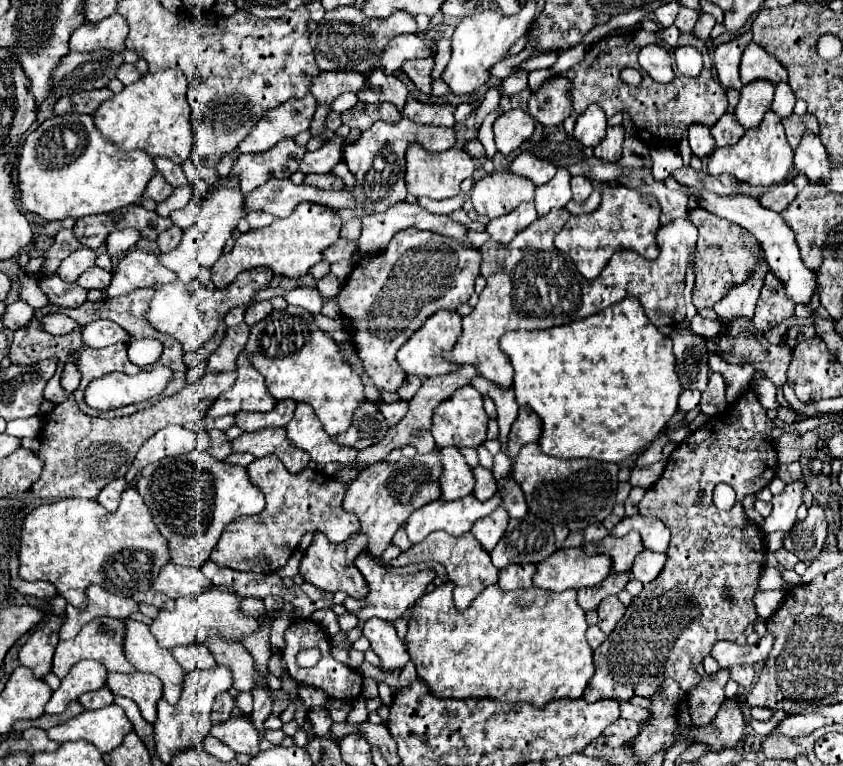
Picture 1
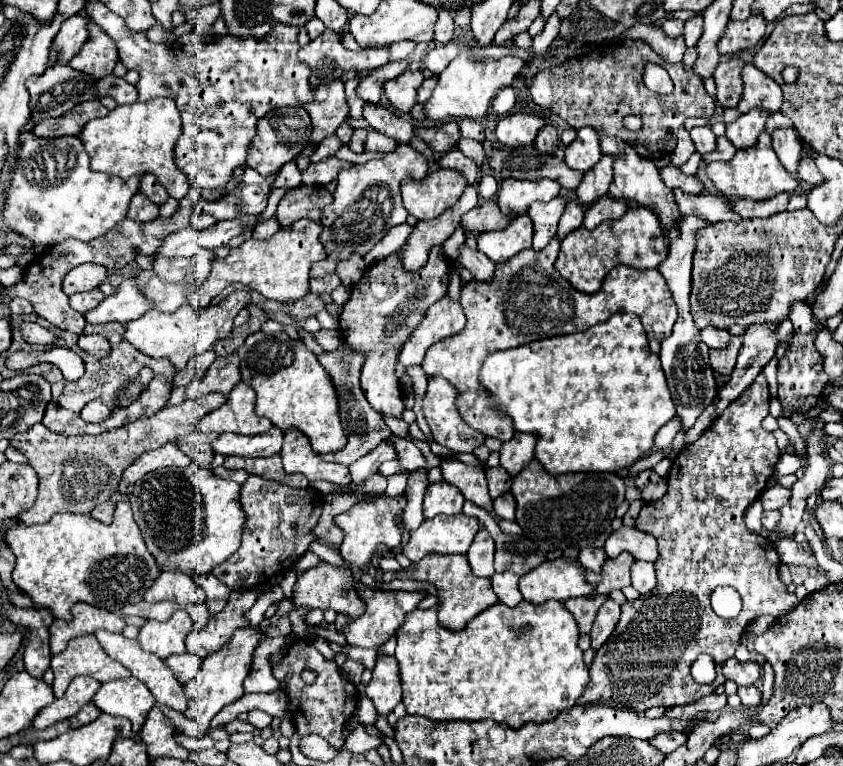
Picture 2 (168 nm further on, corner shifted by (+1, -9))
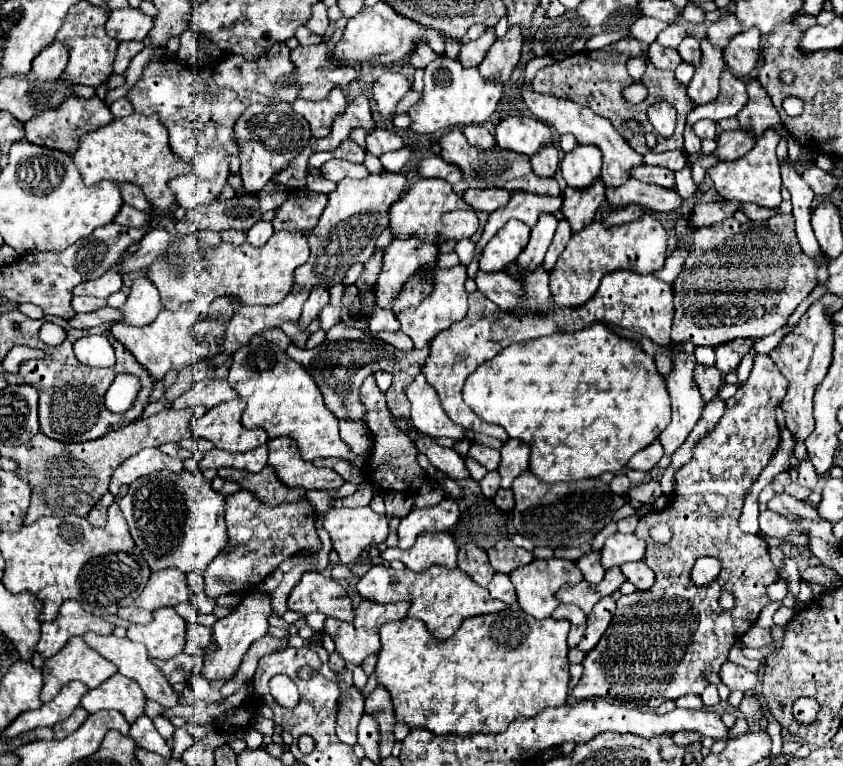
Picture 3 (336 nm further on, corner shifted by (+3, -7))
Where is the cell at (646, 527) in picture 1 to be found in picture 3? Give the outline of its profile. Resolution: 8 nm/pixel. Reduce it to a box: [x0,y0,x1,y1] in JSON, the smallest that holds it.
[602,533,646,569]

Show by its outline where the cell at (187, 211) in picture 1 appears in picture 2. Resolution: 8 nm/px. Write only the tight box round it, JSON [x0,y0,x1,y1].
[192,211,216,231]

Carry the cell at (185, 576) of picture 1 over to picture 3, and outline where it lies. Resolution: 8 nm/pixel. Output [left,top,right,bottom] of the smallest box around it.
[134,569,190,611]

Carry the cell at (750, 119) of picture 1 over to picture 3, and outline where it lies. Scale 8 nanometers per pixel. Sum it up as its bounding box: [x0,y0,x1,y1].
[714,129,754,161]

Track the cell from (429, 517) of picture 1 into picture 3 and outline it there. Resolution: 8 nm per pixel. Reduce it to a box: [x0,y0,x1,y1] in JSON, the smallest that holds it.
[394,533,458,573]

